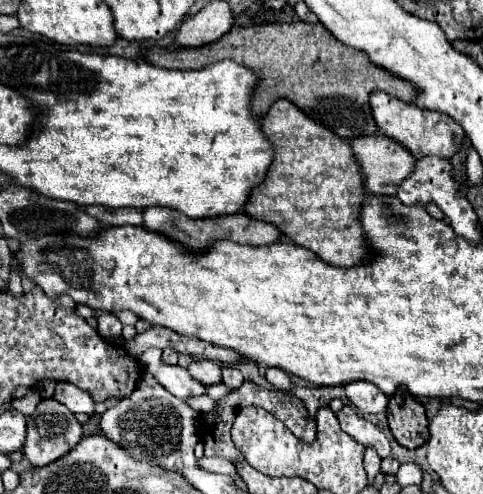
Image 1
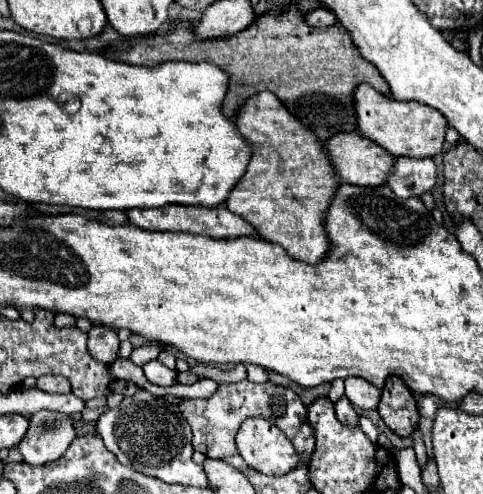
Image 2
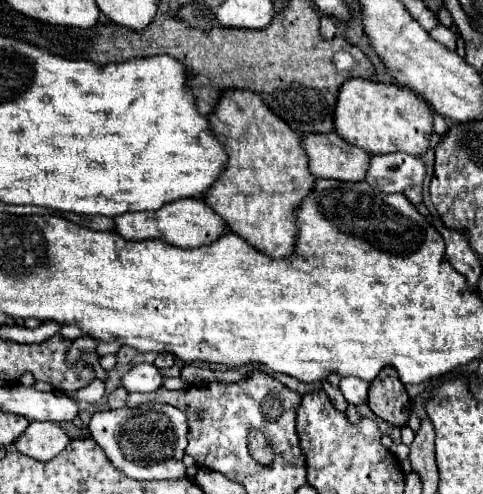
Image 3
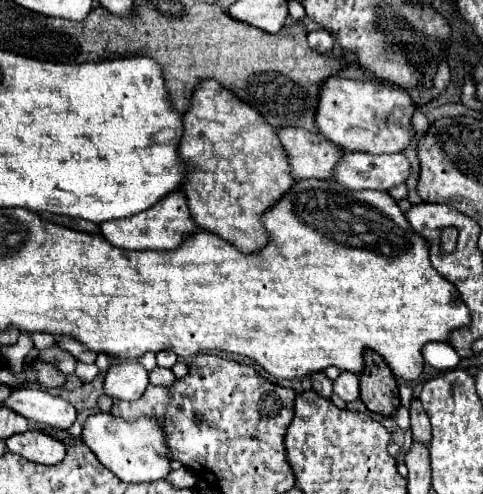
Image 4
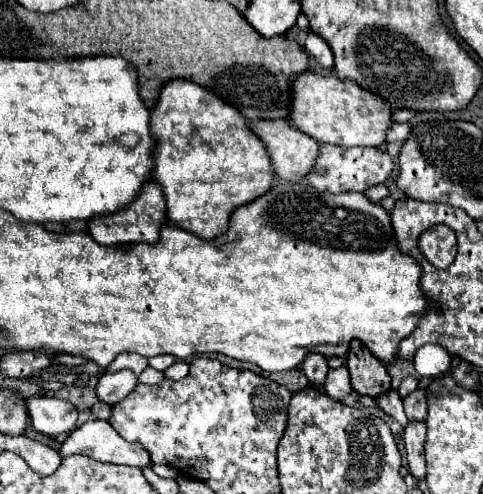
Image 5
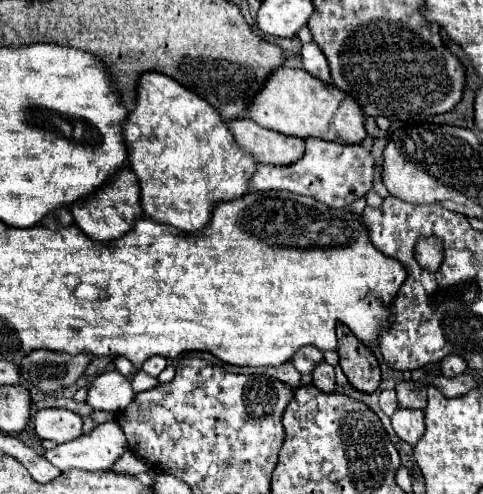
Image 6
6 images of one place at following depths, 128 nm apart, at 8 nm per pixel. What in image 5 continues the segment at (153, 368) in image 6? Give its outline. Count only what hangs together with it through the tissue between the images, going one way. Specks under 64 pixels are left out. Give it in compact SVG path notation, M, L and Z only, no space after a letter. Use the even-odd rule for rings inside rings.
M156 356L156 358L150 358L148 360L148 364L154 368L154 370L160 370L160 372L164 372L170 364L174 364L176 362L176 358L174 356Z

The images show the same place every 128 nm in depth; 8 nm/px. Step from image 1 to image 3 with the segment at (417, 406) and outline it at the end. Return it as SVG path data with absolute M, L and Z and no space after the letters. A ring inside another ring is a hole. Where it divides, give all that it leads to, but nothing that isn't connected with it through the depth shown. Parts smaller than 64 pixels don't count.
M386 366L384 370L380 370L376 380L370 382L368 406L378 418L394 426L400 426L400 428L406 426L408 412L410 412L410 400L404 390L404 384L400 382L392 366Z

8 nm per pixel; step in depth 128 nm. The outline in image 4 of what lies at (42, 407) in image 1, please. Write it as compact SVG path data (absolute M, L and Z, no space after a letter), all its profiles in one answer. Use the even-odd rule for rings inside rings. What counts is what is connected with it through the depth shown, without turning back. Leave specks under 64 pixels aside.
M28 430L20 436L12 436L6 440L6 448L14 454L20 454L22 458L44 464L44 466L54 466L64 460L66 448L62 442L50 438L48 434L42 434L38 430Z

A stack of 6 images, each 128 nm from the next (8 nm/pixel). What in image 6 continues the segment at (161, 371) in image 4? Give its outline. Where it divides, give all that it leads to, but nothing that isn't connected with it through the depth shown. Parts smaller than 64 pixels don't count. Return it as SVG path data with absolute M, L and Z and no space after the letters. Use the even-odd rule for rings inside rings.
M140 370L136 374L136 378L132 380L132 390L134 392L146 392L146 390L152 390L156 386L158 386L158 380L152 378L152 376L148 376L144 370Z

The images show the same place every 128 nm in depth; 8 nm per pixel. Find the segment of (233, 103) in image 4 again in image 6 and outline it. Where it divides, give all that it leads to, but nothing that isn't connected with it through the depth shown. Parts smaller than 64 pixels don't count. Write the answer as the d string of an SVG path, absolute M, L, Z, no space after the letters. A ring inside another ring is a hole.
M158 72L140 74L136 106L120 126L128 150L128 166L138 176L140 202L148 218L170 224L182 232L196 232L208 224L214 202L234 200L248 192L248 180L256 170L254 158L238 148L226 122L222 122L214 108L176 80Z

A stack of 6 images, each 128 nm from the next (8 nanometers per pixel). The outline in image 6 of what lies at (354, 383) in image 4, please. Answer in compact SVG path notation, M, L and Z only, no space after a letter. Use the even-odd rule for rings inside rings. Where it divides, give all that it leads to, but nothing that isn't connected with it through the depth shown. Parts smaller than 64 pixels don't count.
M320 362L316 364L316 368L312 370L312 384L316 388L320 388L322 392L332 392L336 378L334 378L334 368L328 362Z

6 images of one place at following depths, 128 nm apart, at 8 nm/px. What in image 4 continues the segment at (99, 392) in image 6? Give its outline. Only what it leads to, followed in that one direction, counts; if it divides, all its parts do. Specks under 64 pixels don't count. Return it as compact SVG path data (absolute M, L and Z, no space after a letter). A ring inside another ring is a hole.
M138 362L110 366L104 376L104 394L114 400L136 400L148 386L148 372Z

